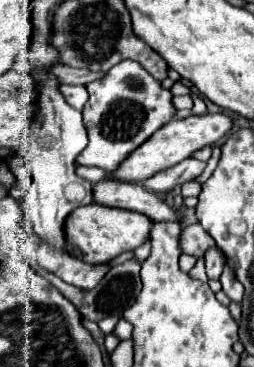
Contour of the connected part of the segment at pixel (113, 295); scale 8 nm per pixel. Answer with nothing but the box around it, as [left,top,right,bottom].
[40,259,142,321]

